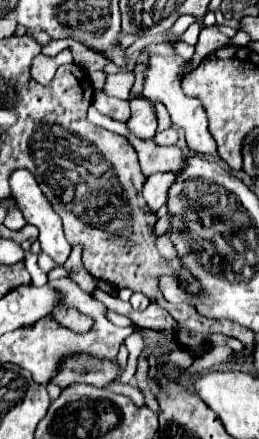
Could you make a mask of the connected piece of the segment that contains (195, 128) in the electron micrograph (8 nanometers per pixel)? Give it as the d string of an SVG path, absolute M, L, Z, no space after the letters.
M154 43L154 45L148 45L148 77L146 77L146 87L144 87L144 95L150 97L150 99L160 99L170 117L172 117L172 125L182 129L184 131L184 137L186 137L186 145L188 149L200 153L200 155L206 155L206 157L216 157L218 151L216 151L216 141L212 139L210 131L208 131L208 119L206 119L206 113L202 109L202 105L198 101L194 101L194 97L186 97L180 89L180 69L182 65L186 63L186 59L182 57L176 57L174 55L174 49L170 43Z

